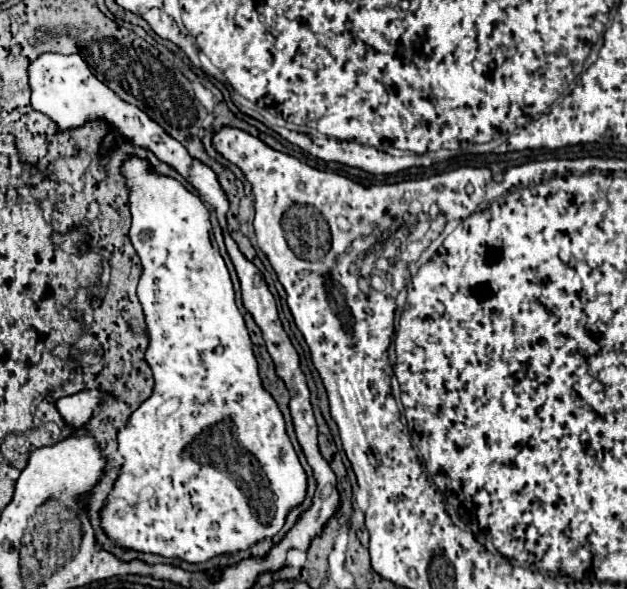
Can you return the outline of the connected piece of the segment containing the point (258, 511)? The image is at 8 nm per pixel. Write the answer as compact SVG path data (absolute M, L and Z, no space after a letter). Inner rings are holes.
M127 158L121 164L121 174L127 180L127 190L129 190L129 212L131 212L131 228L129 228L129 238L133 248L137 250L141 264L143 264L143 272L139 278L139 286L137 286L137 296L139 302L143 306L143 314L145 314L145 322L147 322L147 336L149 336L149 346L145 350L145 358L147 364L151 366L153 372L153 394L151 398L147 398L127 420L127 424L119 430L117 434L117 444L119 444L119 454L123 456L123 466L119 468L119 476L111 488L111 494L107 496L107 502L103 506L103 510L99 512L99 520L101 520L101 528L103 532L123 550L135 550L135 552L145 552L145 554L159 554L163 558L179 558L185 562L205 562L209 558L221 556L221 554L235 554L239 550L247 550L251 546L255 546L257 542L265 540L267 536L275 536L283 524L287 514L303 504L305 494L307 494L307 474L299 462L299 456L287 436L287 428L285 428L285 418L277 406L277 402L273 400L273 396L263 388L261 378L259 378L259 370L257 370L257 360L253 354L253 344L249 340L243 316L239 314L239 308L235 304L235 292L233 292L233 284L229 278L229 270L225 266L225 260L219 254L219 248L212 233L211 222L209 222L209 210L205 208L205 204L201 202L201 198L193 192L189 192L181 182L177 182L175 178L157 174L151 164L143 158ZM219 422L227 422L227 432L223 432L221 440L195 440L201 432L209 430L211 426L219 424Z

